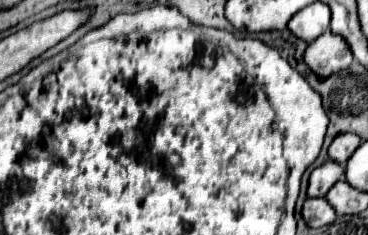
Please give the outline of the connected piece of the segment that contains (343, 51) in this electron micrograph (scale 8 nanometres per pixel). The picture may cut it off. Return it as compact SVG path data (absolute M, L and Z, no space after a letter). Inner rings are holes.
M324 32L320 38L316 38L304 52L306 64L314 70L318 76L330 76L334 72L340 72L350 66L352 52L348 42L332 32Z

